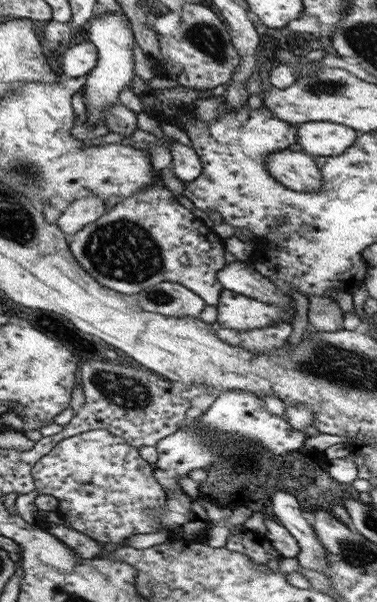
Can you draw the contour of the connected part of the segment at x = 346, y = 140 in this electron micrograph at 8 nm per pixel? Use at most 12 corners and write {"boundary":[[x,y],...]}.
{"boundary":[[330,121],[300,123],[294,143],[313,158],[339,155],[357,138]]}

